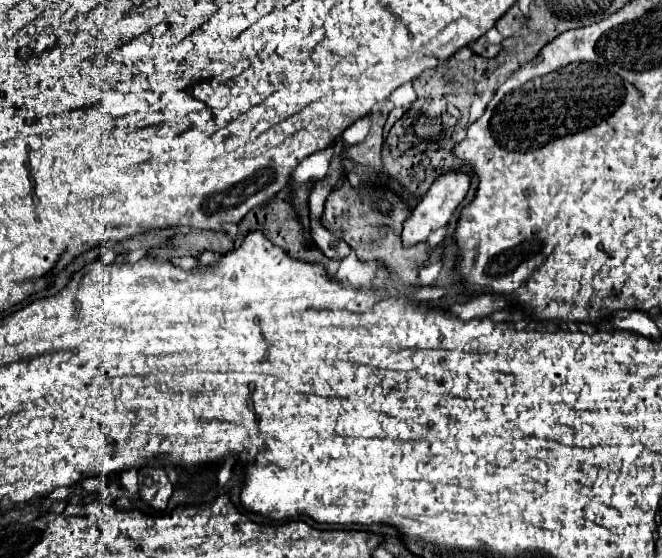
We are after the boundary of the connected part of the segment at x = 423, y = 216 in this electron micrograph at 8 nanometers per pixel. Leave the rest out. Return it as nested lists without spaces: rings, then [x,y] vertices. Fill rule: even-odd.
[[[448,170],[448,172],[440,174],[434,180],[434,184],[430,186],[430,190],[426,192],[426,196],[420,200],[420,204],[414,208],[412,216],[404,222],[404,230],[402,230],[404,246],[414,246],[418,242],[424,242],[432,230],[446,226],[450,222],[454,210],[466,198],[468,190],[470,190],[470,176],[464,170]]]

